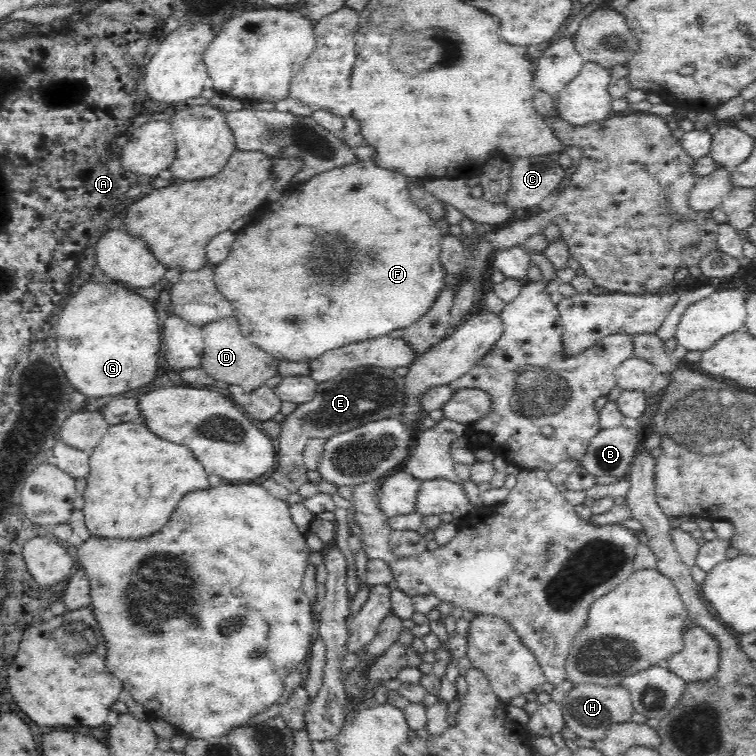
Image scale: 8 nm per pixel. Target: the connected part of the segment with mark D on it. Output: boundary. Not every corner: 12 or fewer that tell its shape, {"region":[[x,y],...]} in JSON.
{"region":[[234,315],[206,324],[202,368],[250,393],[280,361],[240,334]]}

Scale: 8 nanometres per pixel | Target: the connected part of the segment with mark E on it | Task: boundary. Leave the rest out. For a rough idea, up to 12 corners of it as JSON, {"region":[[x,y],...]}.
{"region":[[350,368],[280,423],[271,478],[298,493],[309,439],[399,418],[405,378]]}

